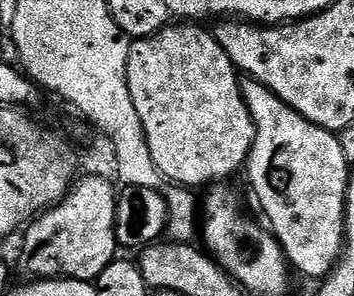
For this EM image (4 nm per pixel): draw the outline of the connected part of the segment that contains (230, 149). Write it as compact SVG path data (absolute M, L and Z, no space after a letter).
M173 23L149 37L133 40L128 47L126 79L130 99L134 99L134 111L138 111L146 143L150 143L150 155L162 175L185 187L207 186L228 179L231 173L239 169L241 172L247 166L256 134L254 119L244 102L236 66L226 51L218 47L215 36L209 30L207 33L196 23Z

